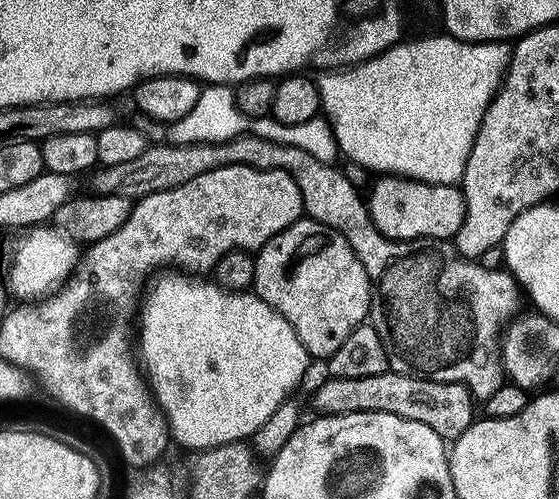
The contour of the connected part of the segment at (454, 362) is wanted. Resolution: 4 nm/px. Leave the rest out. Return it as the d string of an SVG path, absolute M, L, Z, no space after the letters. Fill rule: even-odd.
M249 134L215 144L163 142L155 148L154 145L147 146L144 154L132 158L132 162L120 162L120 166L99 167L93 173L93 176L95 175L93 191L99 196L111 196L118 192L121 196L141 198L160 190L172 190L176 186L184 186L184 182L192 182L192 178L200 178L200 174L208 174L208 170L220 170L224 166L237 164L246 164L249 168L279 168L280 171L288 173L296 182L296 186L300 186L303 213L309 219L344 234L344 238L348 238L348 246L356 250L356 258L360 258L362 264L374 264L378 270L384 270L373 284L368 322L378 331L384 342L386 357L390 363L389 371L401 372L404 376L421 376L441 384L463 384L482 402L500 390L504 383L500 337L508 321L519 315L518 307L521 306L522 300L524 304L524 296L518 281L510 275L509 271L501 267L500 269L485 268L482 262L466 259L450 242L389 240L384 234L380 234L380 230L376 230L370 211L366 208L363 193L362 196L358 193L361 191L346 177L345 171L334 164L320 162L320 158L312 158L308 150L300 150L296 146L288 146ZM440 264L448 264L448 266L442 266L444 272L440 278L438 294L432 294L432 282Z

